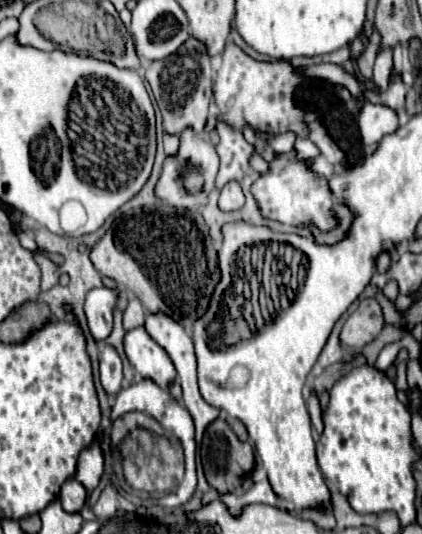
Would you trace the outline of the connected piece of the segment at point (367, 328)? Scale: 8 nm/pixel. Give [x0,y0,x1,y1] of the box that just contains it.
[340,299,384,349]

